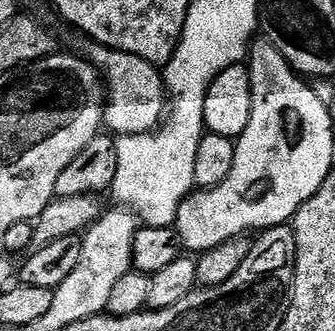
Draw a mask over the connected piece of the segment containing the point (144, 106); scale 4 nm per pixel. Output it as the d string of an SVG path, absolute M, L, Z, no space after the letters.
M89 42L87 46L88 62L106 76L103 126L116 137L145 135L147 131L155 131L166 118L164 76L157 64L142 61L142 57L134 57L134 53L112 51L101 43Z

